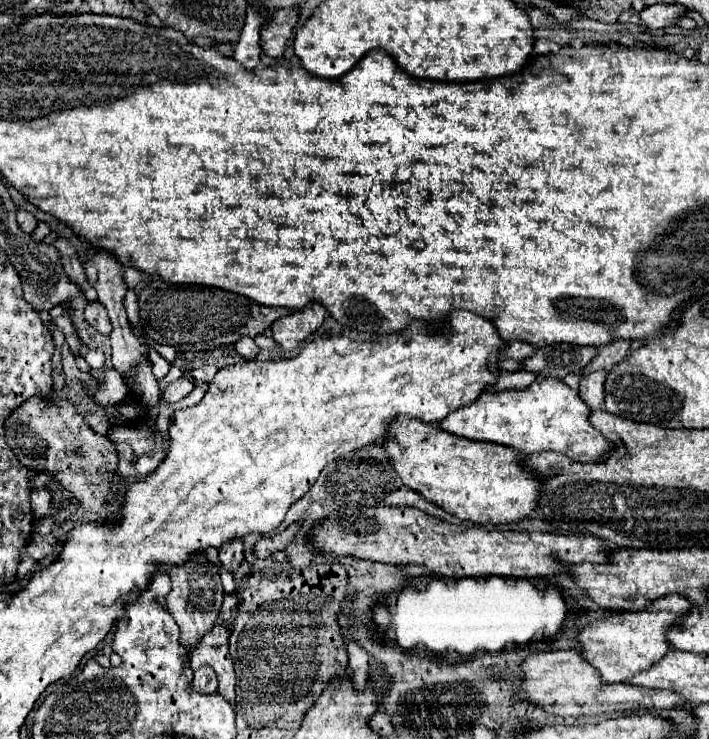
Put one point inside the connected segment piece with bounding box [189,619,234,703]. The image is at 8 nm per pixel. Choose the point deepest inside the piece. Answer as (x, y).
(212, 650)

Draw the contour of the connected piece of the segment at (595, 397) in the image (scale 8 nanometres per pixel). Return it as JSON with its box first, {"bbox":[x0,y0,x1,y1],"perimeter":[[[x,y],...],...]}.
{"bbox":[580,369,610,409],"perimeter":[[[598,369],[586,377],[580,379],[580,397],[592,407],[592,409],[602,409],[602,399],[604,399],[604,381],[610,369]]]}

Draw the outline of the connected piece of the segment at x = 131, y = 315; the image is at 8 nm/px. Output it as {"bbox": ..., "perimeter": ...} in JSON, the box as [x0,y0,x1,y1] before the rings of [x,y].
{"bbox":[124,289,138,327],"perimeter":[[[128,289],[126,297],[124,297],[124,307],[126,307],[126,313],[128,313],[128,319],[134,327],[138,327],[138,301],[136,301],[136,291],[134,289]]]}

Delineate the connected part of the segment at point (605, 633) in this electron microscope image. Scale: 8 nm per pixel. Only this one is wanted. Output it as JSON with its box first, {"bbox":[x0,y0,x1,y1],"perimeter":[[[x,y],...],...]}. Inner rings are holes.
{"bbox":[576,595,692,683],"perimeter":[[[666,595],[662,599],[656,599],[650,607],[644,611],[626,611],[626,613],[616,613],[608,619],[600,619],[596,623],[590,623],[584,627],[584,631],[576,637],[580,641],[580,651],[582,657],[592,663],[602,679],[606,683],[628,683],[634,675],[648,671],[654,663],[662,661],[666,653],[674,651],[674,647],[668,641],[668,631],[678,623],[686,611],[690,611],[692,603],[684,595]]]}

